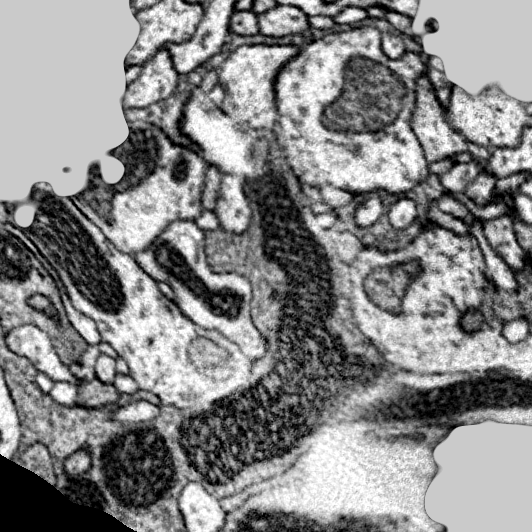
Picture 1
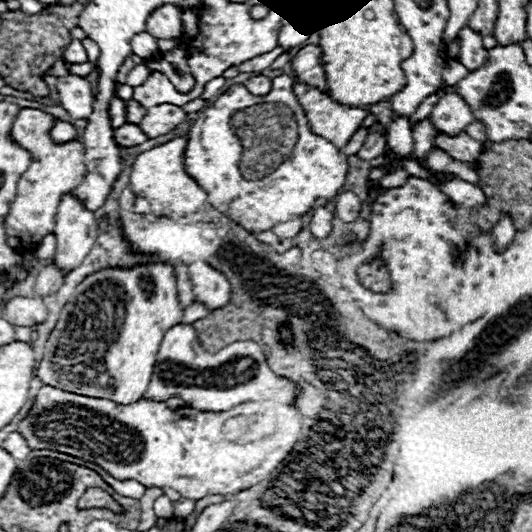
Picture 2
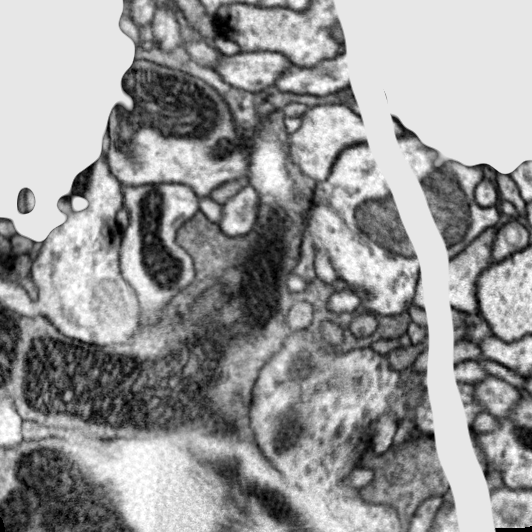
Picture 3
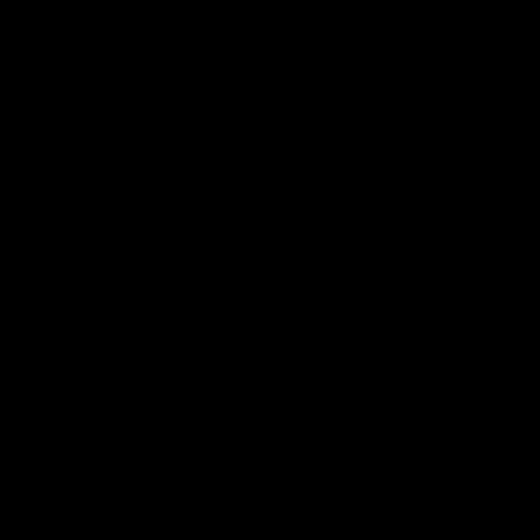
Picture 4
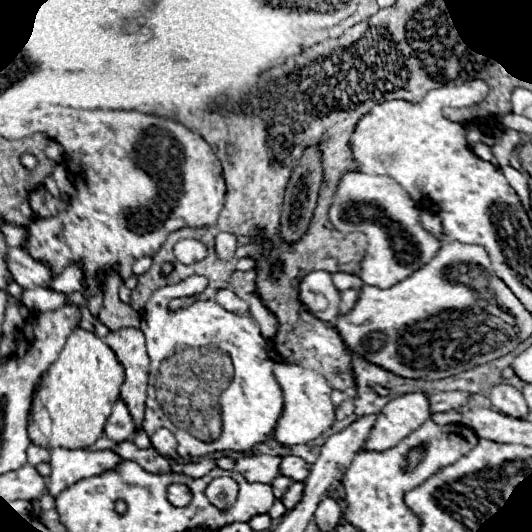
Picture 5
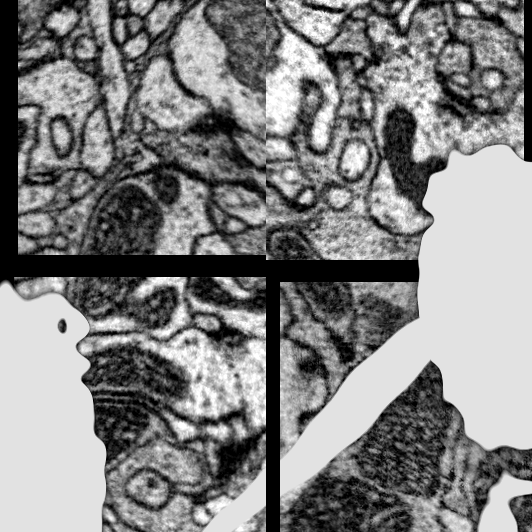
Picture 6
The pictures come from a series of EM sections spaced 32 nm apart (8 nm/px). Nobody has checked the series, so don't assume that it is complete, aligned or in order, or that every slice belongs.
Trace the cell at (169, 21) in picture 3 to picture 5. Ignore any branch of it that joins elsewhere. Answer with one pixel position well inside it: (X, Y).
(509, 399)

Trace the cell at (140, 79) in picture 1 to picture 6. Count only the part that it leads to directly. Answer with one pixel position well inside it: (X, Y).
(98, 151)

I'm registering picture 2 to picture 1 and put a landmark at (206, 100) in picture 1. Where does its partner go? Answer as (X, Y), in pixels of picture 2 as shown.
(135, 217)

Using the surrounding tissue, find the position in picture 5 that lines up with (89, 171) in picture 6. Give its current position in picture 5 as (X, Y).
(423, 407)

